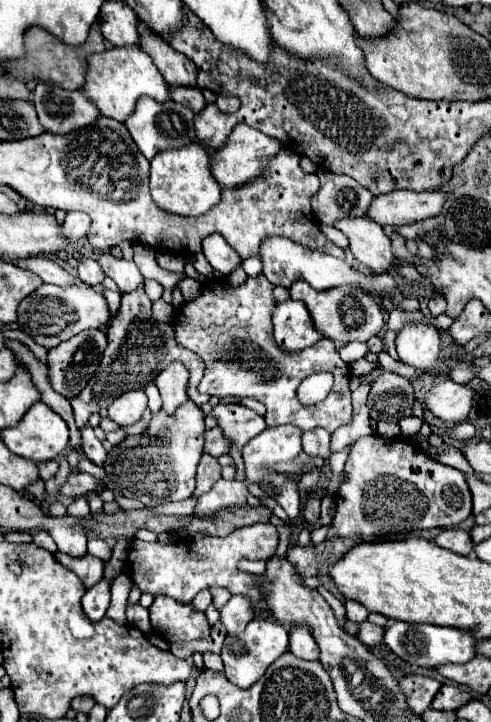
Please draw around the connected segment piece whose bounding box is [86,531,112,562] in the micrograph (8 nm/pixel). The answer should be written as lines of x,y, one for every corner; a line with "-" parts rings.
86,531
86,535
88,539
87,552
108,562
111,558
112,550
107,543
104,540
94,537
91,531

